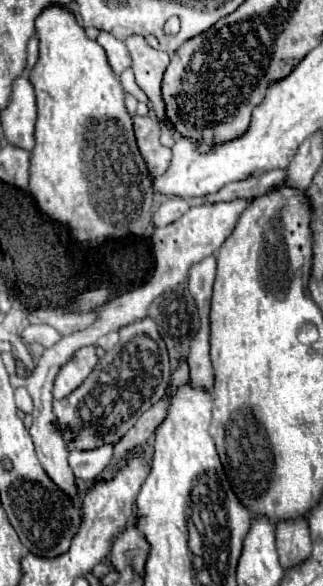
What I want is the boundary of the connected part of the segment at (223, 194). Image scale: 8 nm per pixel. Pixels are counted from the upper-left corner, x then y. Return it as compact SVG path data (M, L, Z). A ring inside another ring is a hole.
M272 170L268 174L262 174L262 176L250 176L246 180L226 184L218 192L208 194L206 200L208 202L232 202L232 200L238 200L238 198L248 200L248 198L254 198L254 196L270 192L282 180L284 180L284 172L282 170Z

